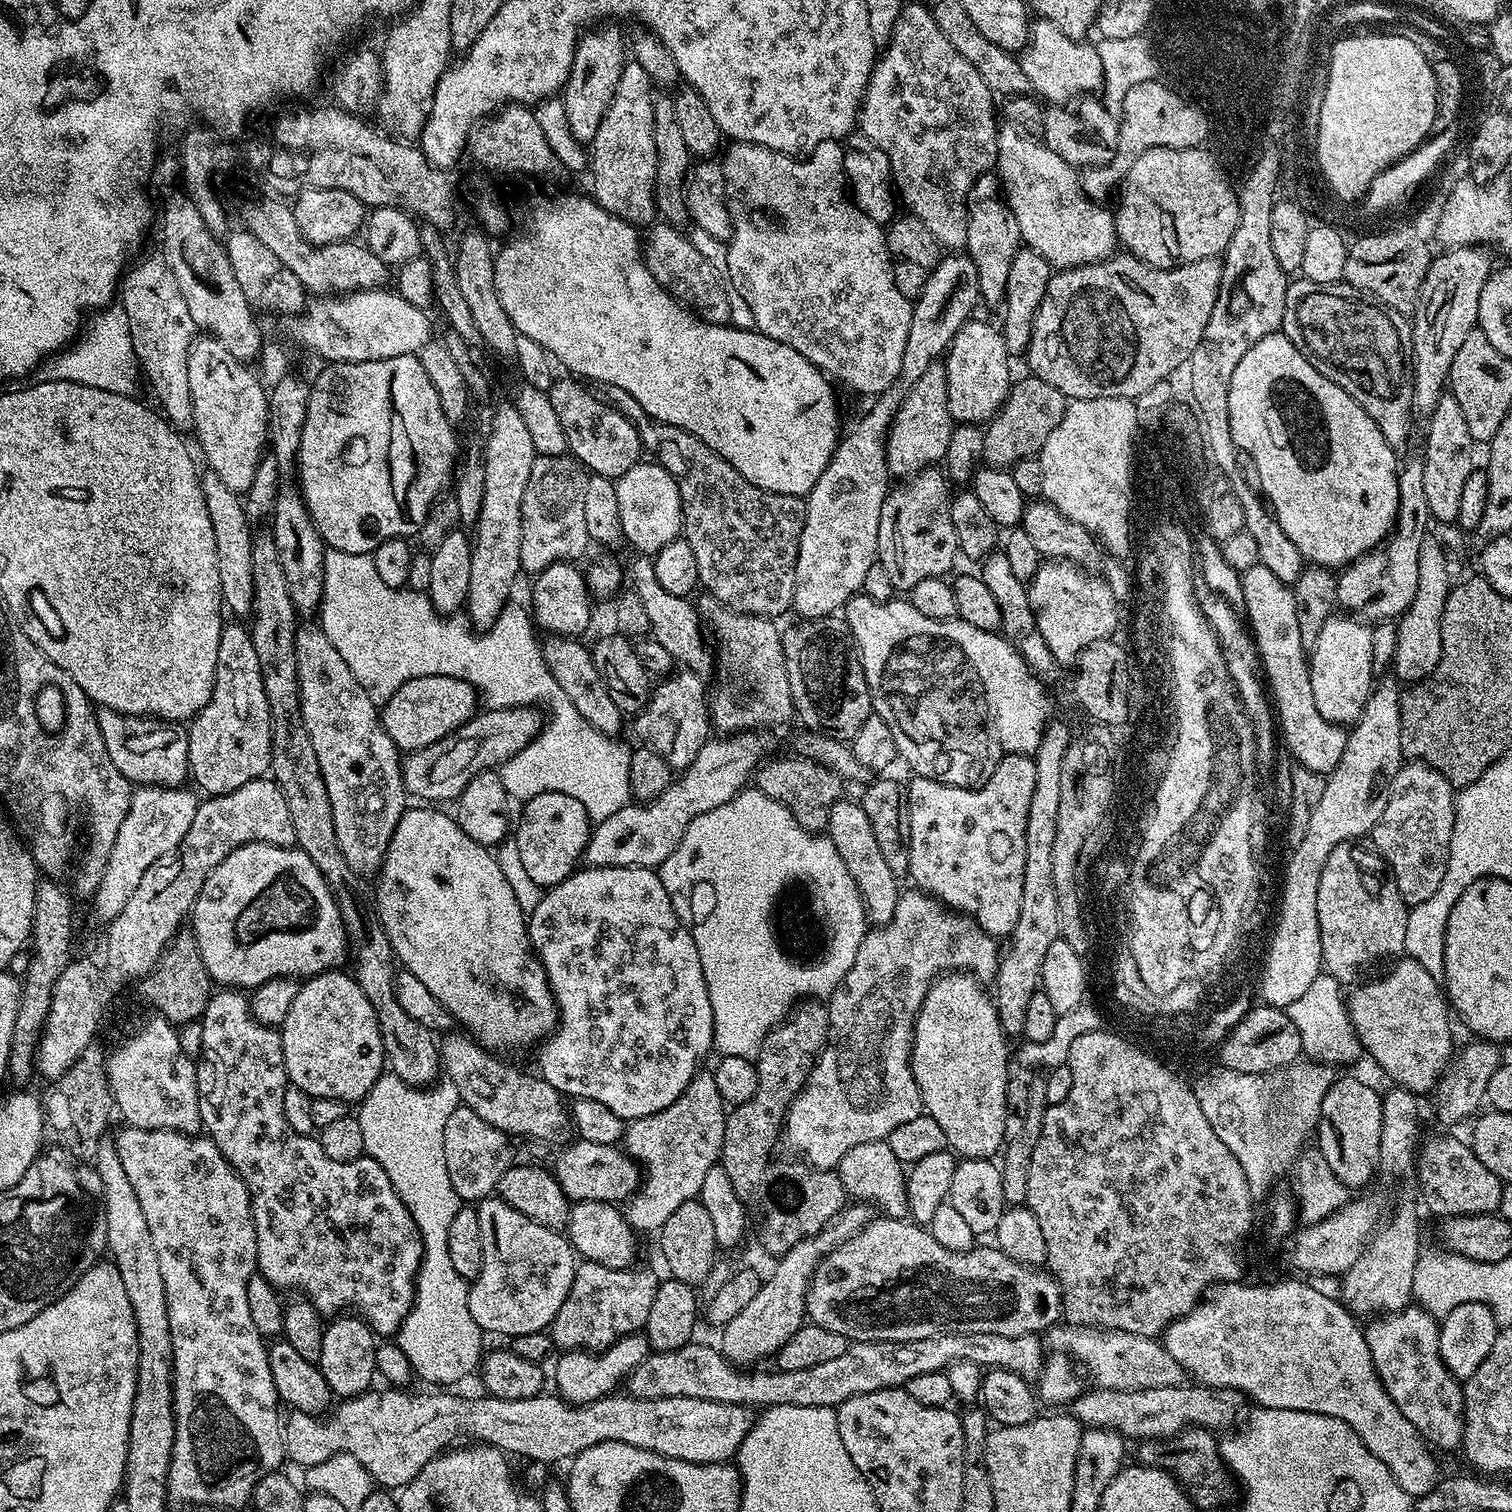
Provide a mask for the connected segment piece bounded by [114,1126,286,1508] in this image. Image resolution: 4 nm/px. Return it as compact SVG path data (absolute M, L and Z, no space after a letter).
M131 1126L121 1127L121 1132L114 1139L114 1147L118 1154L118 1162L122 1162L122 1170L126 1170L126 1178L130 1178L130 1186L134 1186L134 1194L138 1194L138 1203L142 1206L142 1215L146 1218L146 1226L150 1226L150 1239L154 1242L154 1250L158 1253L158 1266L162 1270L162 1302L170 1318L170 1338L172 1339L172 1409L176 1415L174 1430L174 1450L170 1458L168 1471L168 1499L176 1504L201 1504L204 1508L240 1508L252 1499L254 1486L268 1472L275 1472L285 1463L284 1430L282 1412L280 1416L281 1398L276 1393L274 1378L270 1374L268 1361L268 1344L260 1335L258 1326L250 1318L250 1305L246 1302L246 1282L256 1272L256 1231L252 1221L250 1194L242 1182L242 1178L232 1169L230 1162L218 1150L218 1146L207 1135L188 1136L185 1132L170 1130L146 1130Z

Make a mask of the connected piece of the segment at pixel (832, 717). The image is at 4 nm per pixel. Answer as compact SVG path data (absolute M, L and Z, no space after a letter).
M833 614L817 620L801 619L793 628L784 628L782 632L786 674L789 675L790 694L793 696L795 715L805 724L805 729L825 736L850 738L866 722L866 718L874 715L872 711L872 695L866 682L864 667L860 654L856 650L856 639L847 619Z

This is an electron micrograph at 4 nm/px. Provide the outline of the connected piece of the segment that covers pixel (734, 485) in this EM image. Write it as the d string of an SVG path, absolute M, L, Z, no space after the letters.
M609 387L607 392L607 403L617 408L631 424L636 425L643 451L647 455L649 452L652 455L649 457L655 463L661 464L676 478L684 515L682 539L690 542L690 548L694 550L694 562L698 562L700 575L699 587L704 588L703 591L713 596L719 604L725 604L735 612L777 618L776 616L782 615L784 611L789 611L794 598L798 546L808 509L805 497L778 494L754 486L754 482L742 478L742 474L738 474L738 470L734 470L734 466L726 462L726 458L719 456L694 434L651 418L642 418L642 406L637 400L630 398L626 390Z

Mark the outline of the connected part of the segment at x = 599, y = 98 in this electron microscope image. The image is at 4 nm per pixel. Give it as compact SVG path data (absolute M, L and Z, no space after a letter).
M612 22L601 23L585 31L576 45L572 69L562 89L562 99L566 122L577 142L590 142L594 134L598 134L598 126L612 105L614 90L618 90L618 78L622 78L626 63L626 40L620 37L615 27L617 25Z

